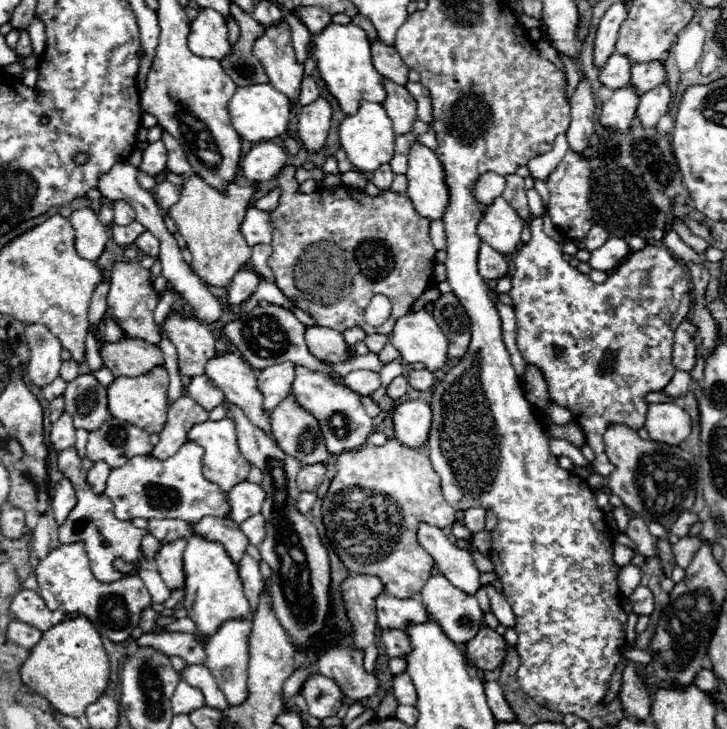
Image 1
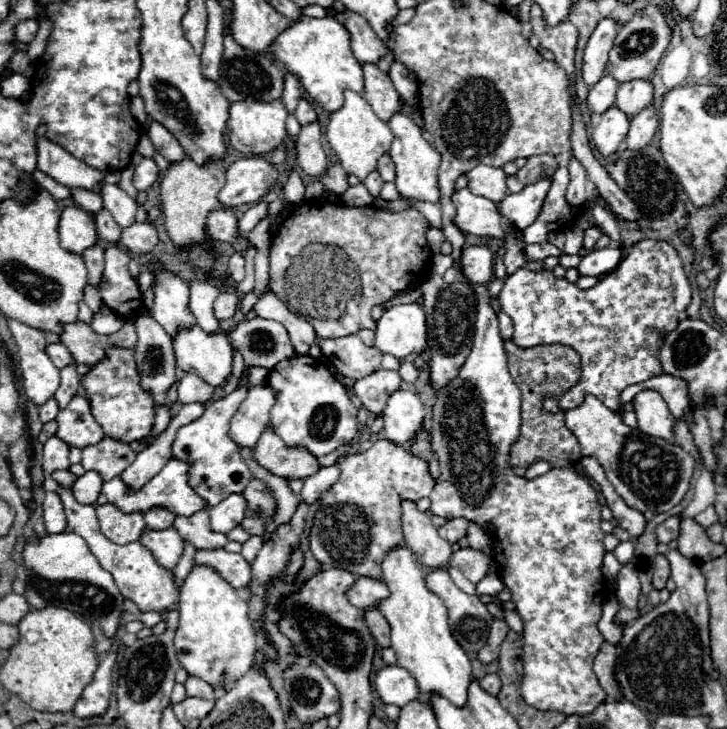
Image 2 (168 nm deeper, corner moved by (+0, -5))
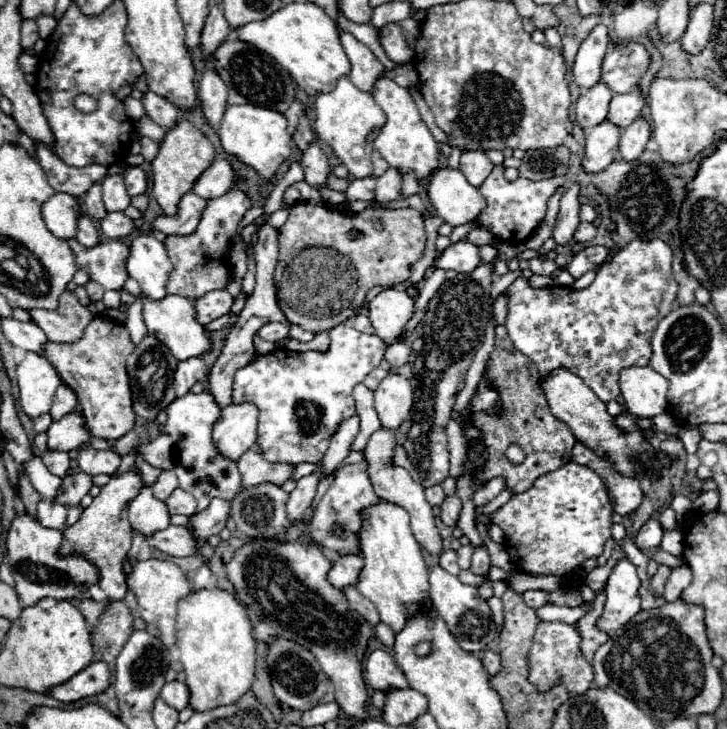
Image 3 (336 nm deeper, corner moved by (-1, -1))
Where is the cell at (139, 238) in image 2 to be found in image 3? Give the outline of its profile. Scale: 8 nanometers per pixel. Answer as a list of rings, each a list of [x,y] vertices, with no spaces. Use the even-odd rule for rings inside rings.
[[[113,211],[107,213],[101,221],[99,221],[101,231],[109,237],[109,239],[121,239],[127,237],[135,227],[133,227],[133,219],[125,217],[121,211]]]

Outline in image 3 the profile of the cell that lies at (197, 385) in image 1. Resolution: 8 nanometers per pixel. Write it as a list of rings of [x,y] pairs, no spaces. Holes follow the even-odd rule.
[[[189,357],[185,361],[179,361],[177,365],[177,371],[175,371],[175,377],[173,377],[173,387],[175,387],[175,393],[181,397],[185,395],[197,381],[205,383],[207,381],[207,365],[203,363],[201,357]]]

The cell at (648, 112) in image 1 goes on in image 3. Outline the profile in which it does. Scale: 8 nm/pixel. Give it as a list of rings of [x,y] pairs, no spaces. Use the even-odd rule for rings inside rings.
[[[637,119],[633,121],[621,135],[621,141],[619,141],[619,155],[623,161],[631,163],[631,161],[637,161],[641,157],[641,153],[645,151],[645,145],[651,137],[651,127],[645,119]]]

